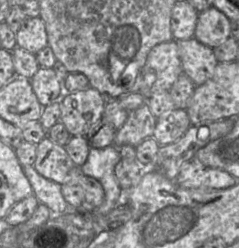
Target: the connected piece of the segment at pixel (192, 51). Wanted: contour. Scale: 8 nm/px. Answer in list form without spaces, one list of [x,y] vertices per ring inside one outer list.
[[[194,37],[177,41],[177,46],[183,74],[188,76],[195,86],[205,83],[219,64],[213,48],[200,43]]]

